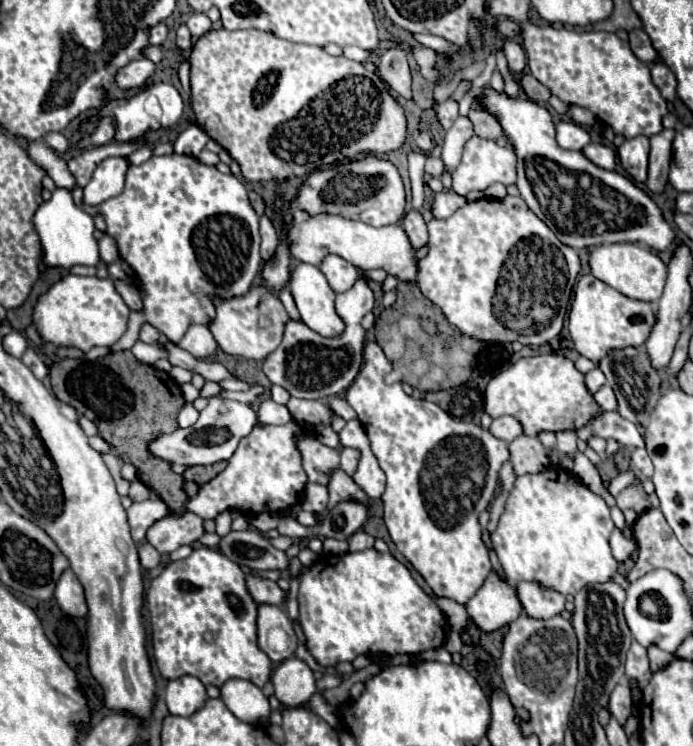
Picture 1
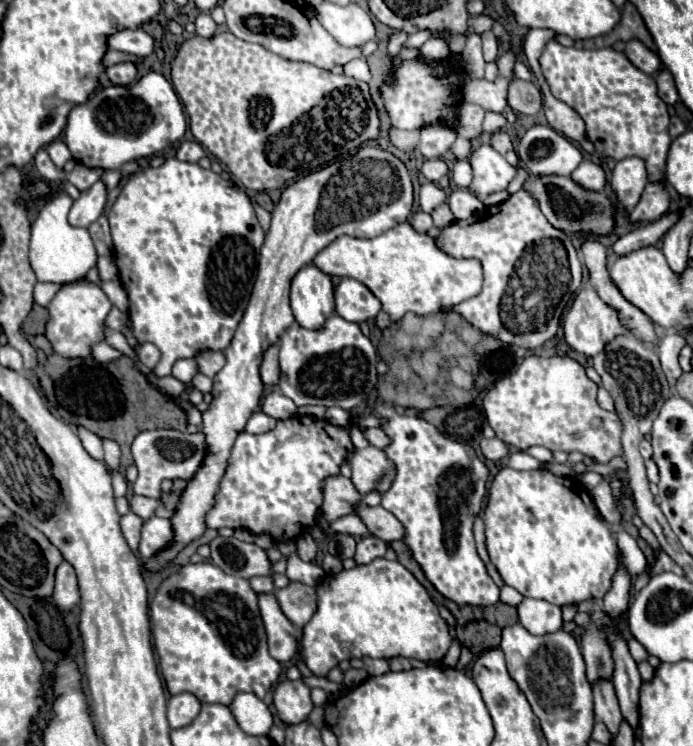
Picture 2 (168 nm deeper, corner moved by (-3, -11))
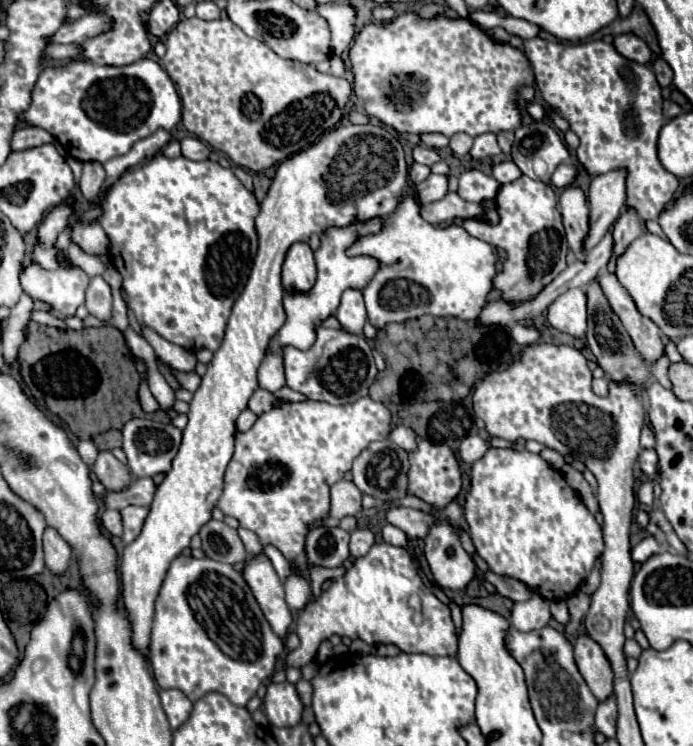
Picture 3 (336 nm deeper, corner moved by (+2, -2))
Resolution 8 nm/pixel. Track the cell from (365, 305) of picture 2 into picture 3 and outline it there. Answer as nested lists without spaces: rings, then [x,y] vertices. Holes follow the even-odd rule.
[[[347,289],[341,297],[341,305],[339,305],[335,317],[341,323],[343,331],[353,333],[353,335],[361,335],[363,325],[367,321],[363,293],[355,291],[355,289]]]

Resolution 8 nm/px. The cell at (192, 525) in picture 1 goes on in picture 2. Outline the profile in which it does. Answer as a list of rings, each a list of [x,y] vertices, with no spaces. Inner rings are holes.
[[[148,518],[142,528],[142,540],[140,540],[140,554],[144,558],[152,558],[158,552],[170,548],[174,542],[174,528],[170,520],[164,518]]]

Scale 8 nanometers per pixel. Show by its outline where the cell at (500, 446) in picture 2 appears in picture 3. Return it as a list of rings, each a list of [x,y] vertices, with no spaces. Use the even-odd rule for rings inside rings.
[[[471,435],[465,437],[457,449],[459,459],[463,459],[465,463],[475,463],[477,459],[481,459],[485,455],[485,451],[489,449],[489,443],[485,439],[481,439],[479,435]]]

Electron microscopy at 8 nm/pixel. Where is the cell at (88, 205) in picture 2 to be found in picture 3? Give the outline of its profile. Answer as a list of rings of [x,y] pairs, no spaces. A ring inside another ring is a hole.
[[[59,205],[47,213],[47,217],[37,227],[37,241],[41,247],[49,249],[55,243],[57,235],[67,227],[71,213],[73,211],[69,205]]]

